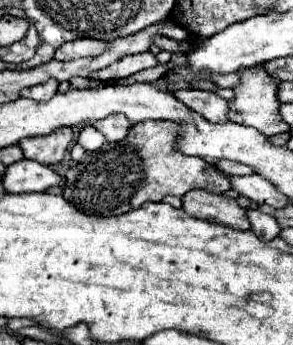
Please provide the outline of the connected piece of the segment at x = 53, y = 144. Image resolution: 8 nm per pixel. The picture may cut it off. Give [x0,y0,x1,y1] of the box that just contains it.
[20,128,74,164]

